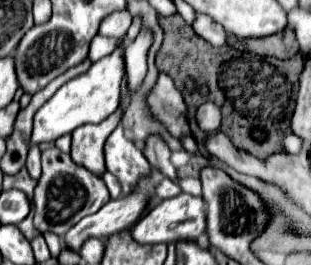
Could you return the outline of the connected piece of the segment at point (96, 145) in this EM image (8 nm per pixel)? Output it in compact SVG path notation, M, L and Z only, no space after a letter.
M122 109L114 111L106 121L98 125L82 125L72 133L72 159L84 165L96 175L106 171L104 167L104 143L108 135L118 127L122 119Z

